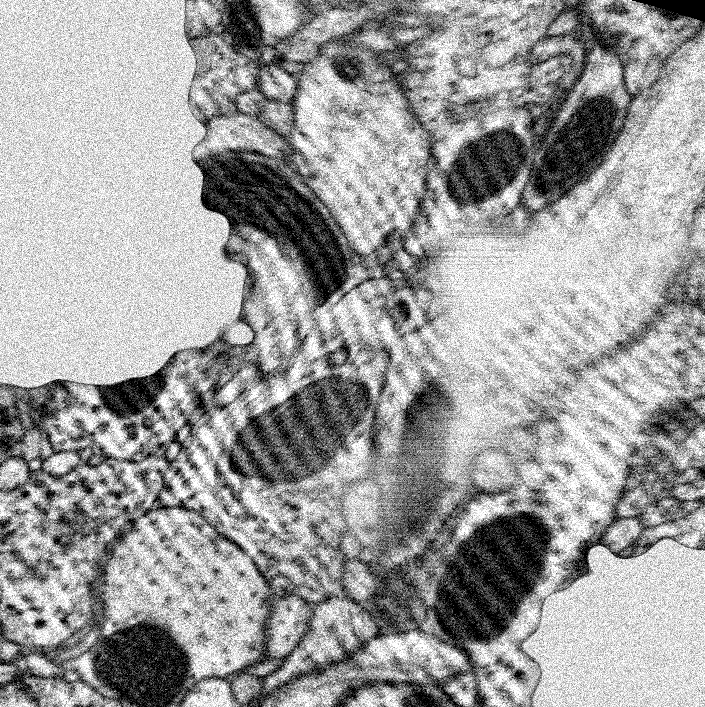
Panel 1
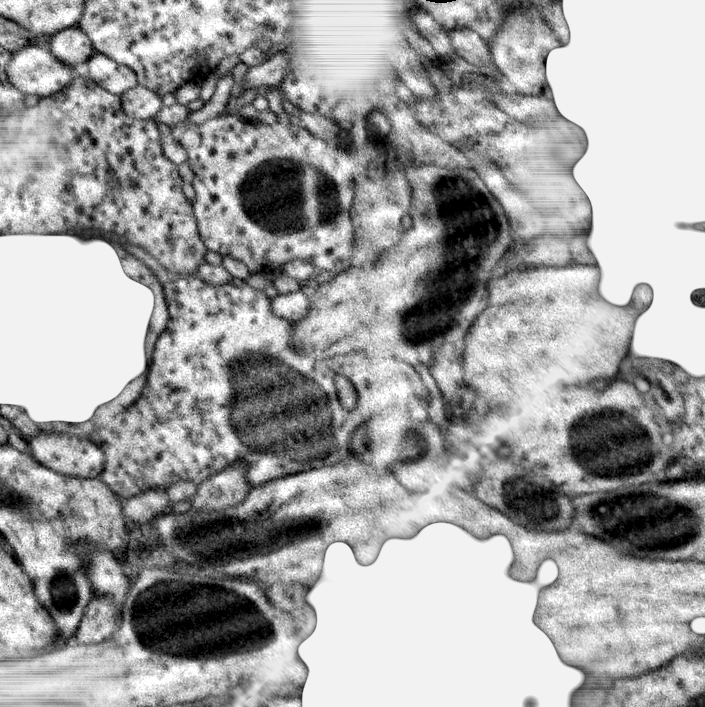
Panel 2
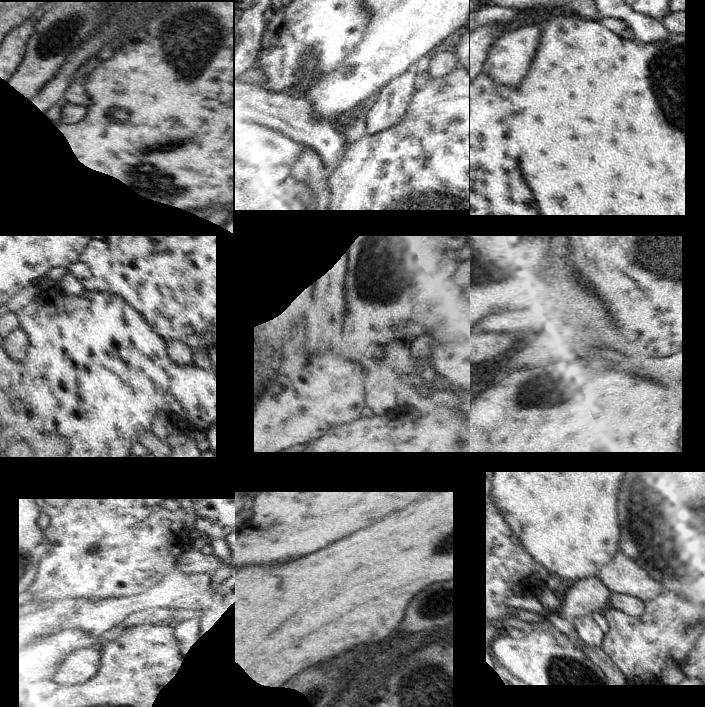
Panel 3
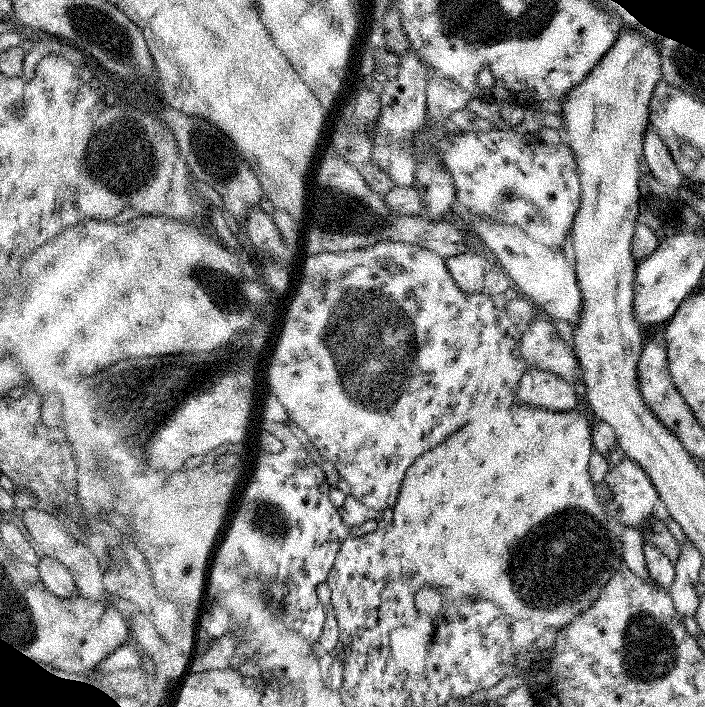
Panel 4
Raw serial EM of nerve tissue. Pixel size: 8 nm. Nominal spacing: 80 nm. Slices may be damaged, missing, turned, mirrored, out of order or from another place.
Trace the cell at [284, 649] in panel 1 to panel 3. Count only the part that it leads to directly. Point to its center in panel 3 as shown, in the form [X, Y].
[512, 51]

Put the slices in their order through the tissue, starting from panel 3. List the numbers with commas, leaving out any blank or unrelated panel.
3, 4, 1, 2

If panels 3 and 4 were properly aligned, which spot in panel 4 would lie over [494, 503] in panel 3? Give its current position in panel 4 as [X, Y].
[73, 228]

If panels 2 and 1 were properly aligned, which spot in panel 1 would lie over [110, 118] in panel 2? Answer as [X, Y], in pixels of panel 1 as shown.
[13, 506]

